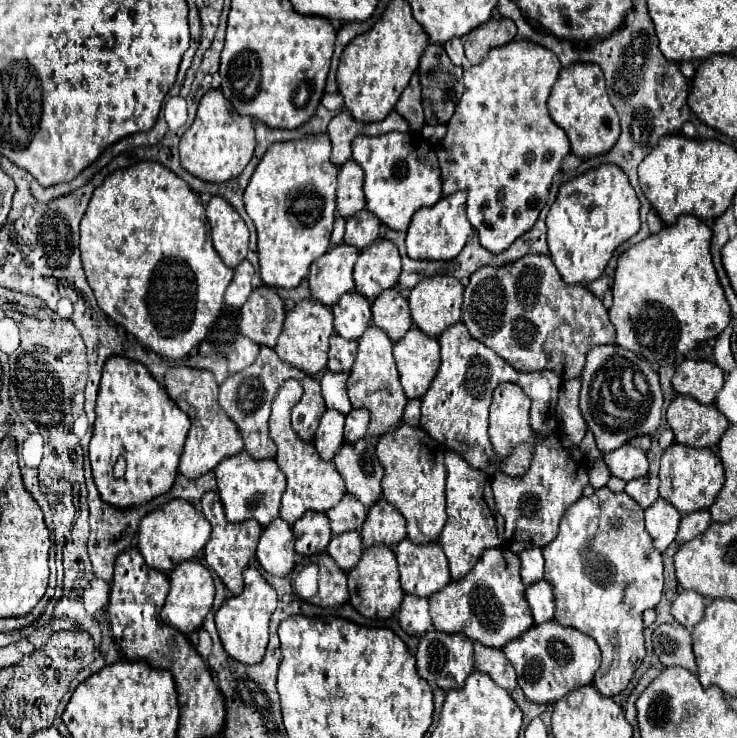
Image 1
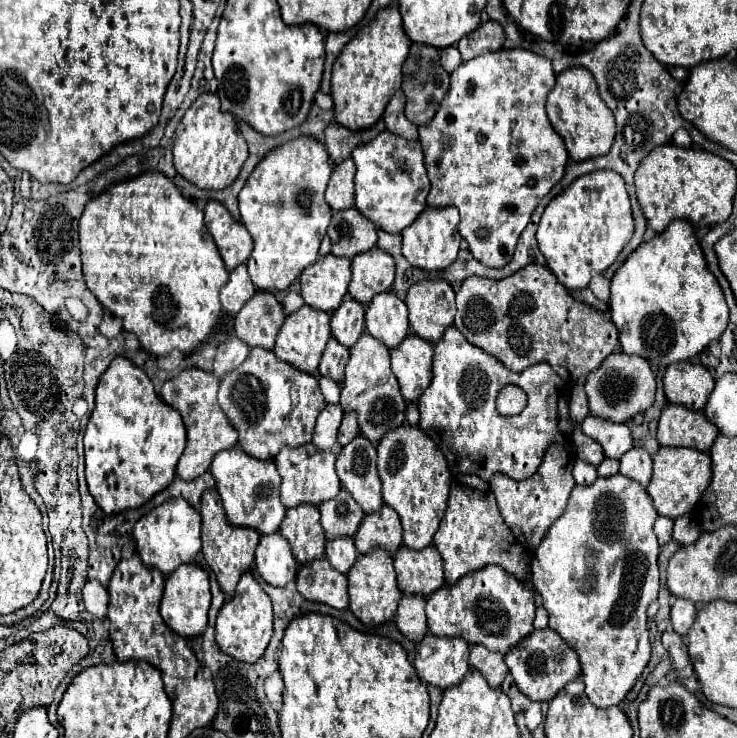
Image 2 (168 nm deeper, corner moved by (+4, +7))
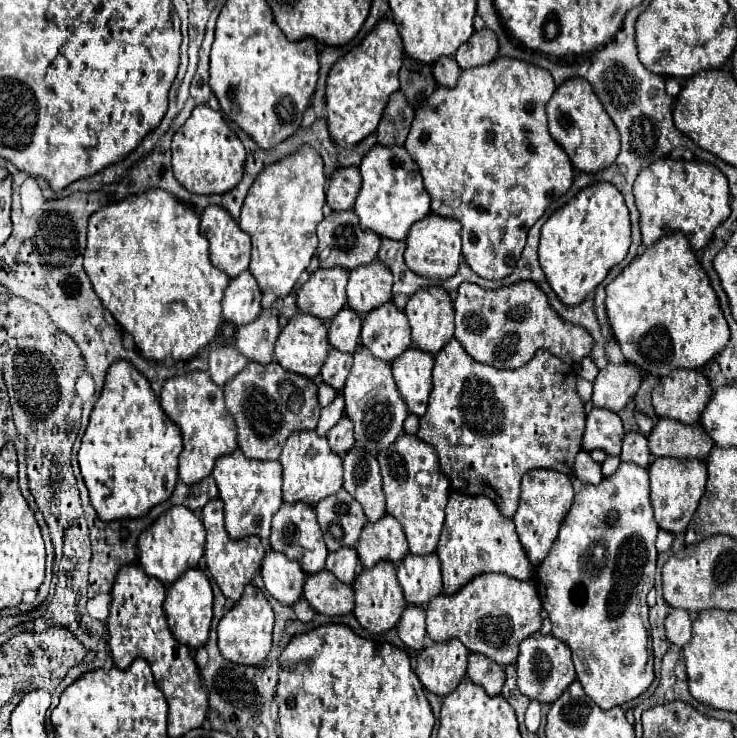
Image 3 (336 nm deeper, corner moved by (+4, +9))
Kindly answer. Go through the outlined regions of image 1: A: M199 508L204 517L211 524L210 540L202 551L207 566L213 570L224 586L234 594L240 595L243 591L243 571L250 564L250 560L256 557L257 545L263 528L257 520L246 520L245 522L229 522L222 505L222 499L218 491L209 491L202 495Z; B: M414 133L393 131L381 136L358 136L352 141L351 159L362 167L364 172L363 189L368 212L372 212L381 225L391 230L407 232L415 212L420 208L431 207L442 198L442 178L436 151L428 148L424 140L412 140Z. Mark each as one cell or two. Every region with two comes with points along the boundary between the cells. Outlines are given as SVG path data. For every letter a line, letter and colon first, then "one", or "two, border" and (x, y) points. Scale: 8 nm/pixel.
A: one
B: one

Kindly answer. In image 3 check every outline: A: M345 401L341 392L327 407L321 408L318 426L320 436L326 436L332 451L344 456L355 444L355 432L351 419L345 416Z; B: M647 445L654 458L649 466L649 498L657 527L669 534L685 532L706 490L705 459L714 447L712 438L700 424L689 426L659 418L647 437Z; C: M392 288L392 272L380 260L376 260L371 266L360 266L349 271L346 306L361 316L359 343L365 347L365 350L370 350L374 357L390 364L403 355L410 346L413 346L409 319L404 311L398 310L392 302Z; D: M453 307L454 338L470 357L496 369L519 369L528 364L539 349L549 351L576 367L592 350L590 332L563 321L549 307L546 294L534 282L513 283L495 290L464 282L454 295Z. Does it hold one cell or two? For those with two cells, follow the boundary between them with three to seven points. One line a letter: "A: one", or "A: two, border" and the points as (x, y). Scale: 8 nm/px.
A: two, border (344, 416), (334, 425), (325, 435)
B: two, border (654, 459), (656, 457), (671, 457), (704, 461)
C: two, border (391, 300), (376, 307), (361, 316)
D: one

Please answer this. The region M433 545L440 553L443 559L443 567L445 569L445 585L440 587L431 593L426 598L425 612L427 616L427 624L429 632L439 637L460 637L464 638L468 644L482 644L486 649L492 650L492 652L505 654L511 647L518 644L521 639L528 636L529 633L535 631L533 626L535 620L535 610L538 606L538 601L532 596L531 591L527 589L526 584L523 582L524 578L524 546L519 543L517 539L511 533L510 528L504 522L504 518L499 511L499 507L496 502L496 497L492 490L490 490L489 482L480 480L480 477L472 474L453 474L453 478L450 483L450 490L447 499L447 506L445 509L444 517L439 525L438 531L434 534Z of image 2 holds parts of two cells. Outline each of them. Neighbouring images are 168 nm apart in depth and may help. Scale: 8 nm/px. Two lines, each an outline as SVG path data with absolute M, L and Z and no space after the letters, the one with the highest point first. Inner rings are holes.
M453 474L444 517L434 534L433 545L443 559L445 584L454 584L466 573L489 564L500 565L523 581L524 546L504 522L489 482L480 480L477 475Z
M489 564L471 573L466 573L454 584L445 584L426 598L425 612L429 632L439 637L460 637L468 644L482 644L492 652L505 654L521 639L535 631L533 626L538 601L520 581L500 565Z

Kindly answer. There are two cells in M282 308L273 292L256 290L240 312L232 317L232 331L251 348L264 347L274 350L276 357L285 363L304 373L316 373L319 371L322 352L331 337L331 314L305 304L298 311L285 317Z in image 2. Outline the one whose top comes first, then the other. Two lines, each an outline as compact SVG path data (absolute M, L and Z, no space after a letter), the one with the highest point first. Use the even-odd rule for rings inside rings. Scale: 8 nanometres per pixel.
M256 290L240 312L232 317L232 331L251 348L273 350L277 333L285 321L282 308L273 292Z
M306 304L302 305L298 311L285 317L284 324L280 326L276 336L273 347L274 354L278 359L304 371L304 373L316 373L319 371L322 352L331 337L330 323L331 314L328 314L327 311L320 311Z

